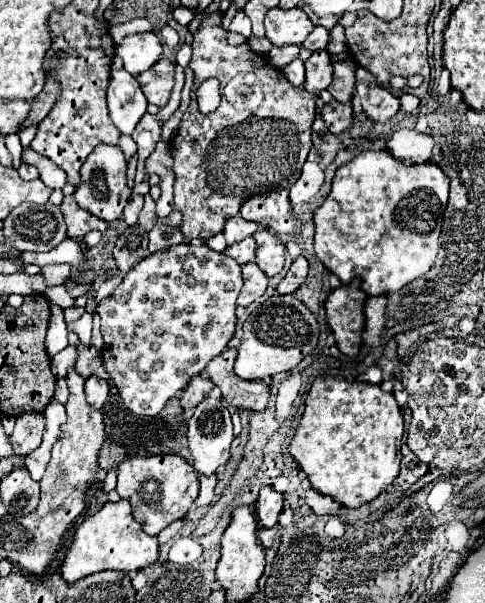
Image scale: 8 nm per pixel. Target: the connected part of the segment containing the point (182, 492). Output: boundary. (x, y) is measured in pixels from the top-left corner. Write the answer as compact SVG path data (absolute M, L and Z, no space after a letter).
M177 455L133 457L123 461L117 469L117 493L121 499L129 499L133 517L143 525L149 535L157 535L169 523L183 519L199 493L199 477L193 465Z

